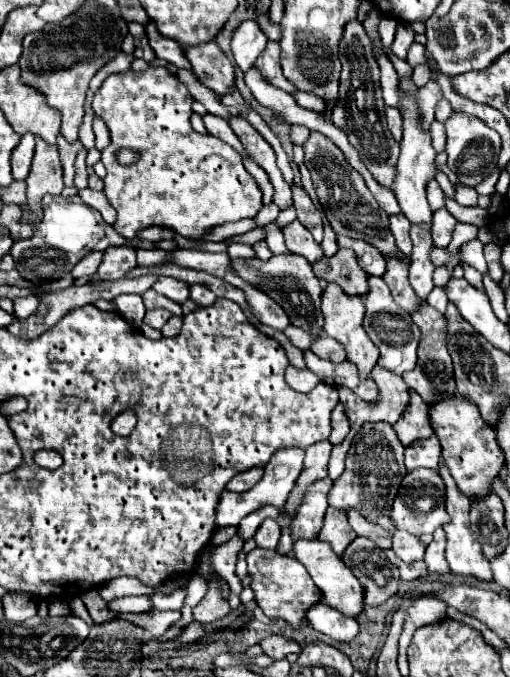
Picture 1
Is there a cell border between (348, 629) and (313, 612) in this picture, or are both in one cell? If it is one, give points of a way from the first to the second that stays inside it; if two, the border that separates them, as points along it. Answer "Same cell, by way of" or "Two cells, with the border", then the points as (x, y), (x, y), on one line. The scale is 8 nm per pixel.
Same cell, by way of (330, 631)

